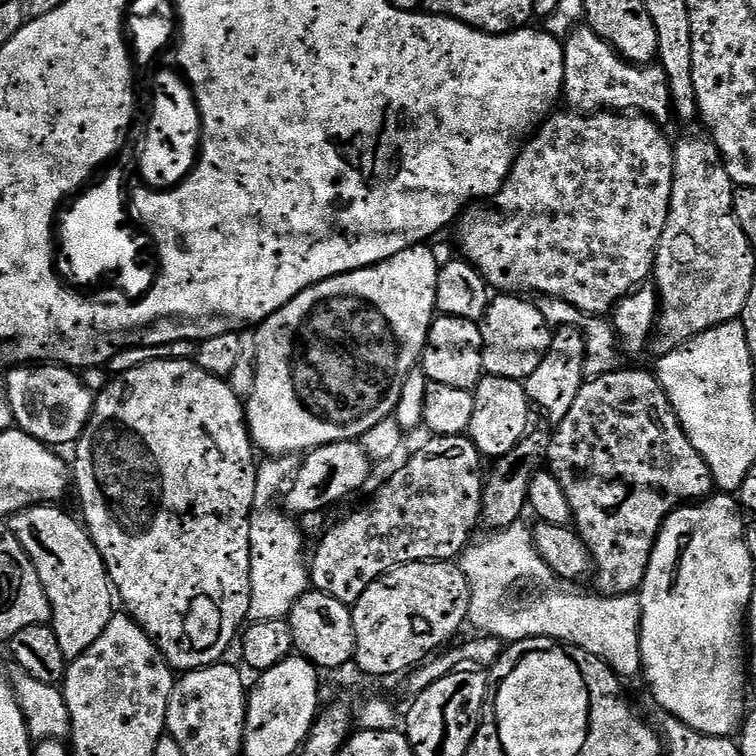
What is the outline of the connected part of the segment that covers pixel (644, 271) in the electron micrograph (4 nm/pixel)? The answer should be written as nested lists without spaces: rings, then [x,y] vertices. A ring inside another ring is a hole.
[[[575,110],[553,111],[552,115],[533,131],[530,139],[521,147],[506,182],[491,198],[473,203],[459,217],[460,248],[463,259],[473,264],[484,276],[489,289],[500,294],[532,294],[537,297],[553,296],[562,302],[570,302],[579,312],[608,314],[633,290],[641,287],[644,280],[653,275],[656,267],[656,247],[662,238],[662,230],[670,214],[670,194],[674,186],[673,141],[663,132],[661,125],[651,116],[643,114],[621,114],[611,110],[581,114]]]

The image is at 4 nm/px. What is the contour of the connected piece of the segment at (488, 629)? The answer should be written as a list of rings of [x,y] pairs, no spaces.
[[[521,522],[489,531],[485,540],[469,543],[459,557],[460,569],[462,574],[466,574],[472,595],[468,611],[471,627],[476,627],[477,633],[493,636],[502,642],[523,642],[543,637],[564,646],[573,644],[586,650],[586,654],[602,658],[602,662],[615,670],[617,676],[639,677],[642,672],[642,606],[639,595],[583,596],[580,592],[544,592],[541,596],[512,601],[512,584],[519,580],[549,579],[550,576],[546,562],[532,540],[532,528],[526,524]]]

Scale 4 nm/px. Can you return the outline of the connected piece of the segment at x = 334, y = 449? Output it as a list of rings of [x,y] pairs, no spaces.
[[[354,440],[330,442],[321,448],[314,448],[301,460],[304,461],[298,464],[282,496],[285,504],[283,507],[297,517],[308,516],[311,512],[320,512],[323,508],[328,508],[331,504],[354,495],[367,482],[368,475],[374,467],[363,443]]]

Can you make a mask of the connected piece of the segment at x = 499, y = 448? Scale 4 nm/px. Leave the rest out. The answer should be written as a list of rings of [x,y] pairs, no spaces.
[[[485,376],[476,383],[472,392],[474,398],[474,415],[470,417],[470,426],[466,433],[469,440],[474,442],[474,446],[480,451],[481,457],[499,458],[510,454],[510,450],[514,450],[514,446],[518,446],[518,442],[522,442],[522,438],[526,435],[530,427],[530,415],[528,416],[528,408],[530,409],[530,401],[523,383],[510,378],[502,378],[501,376]]]

